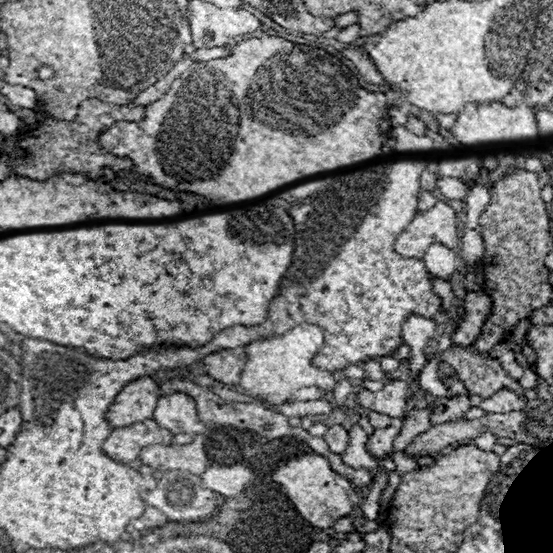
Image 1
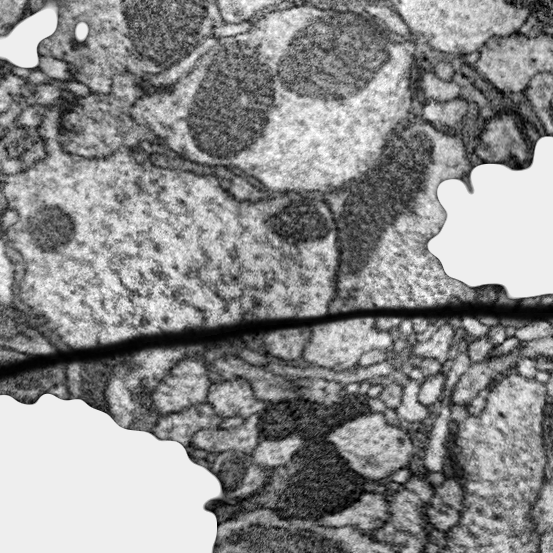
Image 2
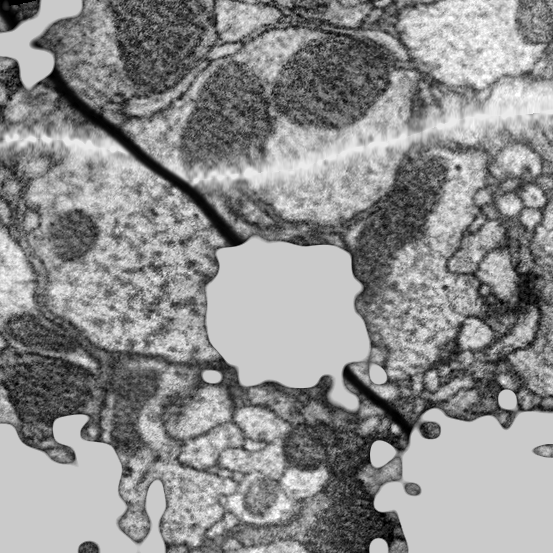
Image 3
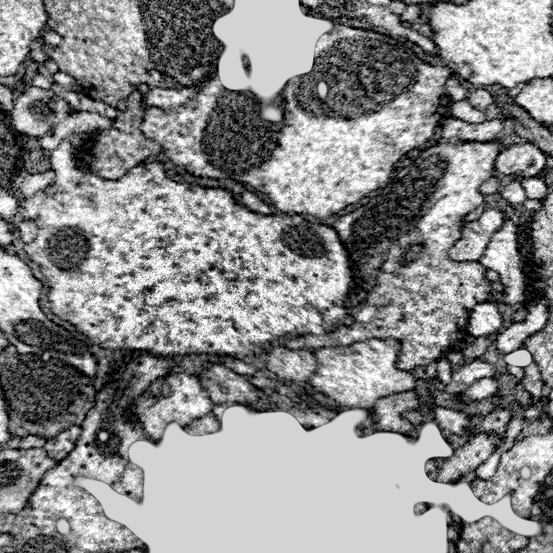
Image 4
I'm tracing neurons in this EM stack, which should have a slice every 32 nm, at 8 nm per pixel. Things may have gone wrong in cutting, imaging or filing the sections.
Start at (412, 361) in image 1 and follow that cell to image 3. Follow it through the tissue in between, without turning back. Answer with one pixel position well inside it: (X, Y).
(476, 335)

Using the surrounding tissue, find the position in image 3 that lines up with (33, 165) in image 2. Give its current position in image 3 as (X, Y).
(54, 169)

